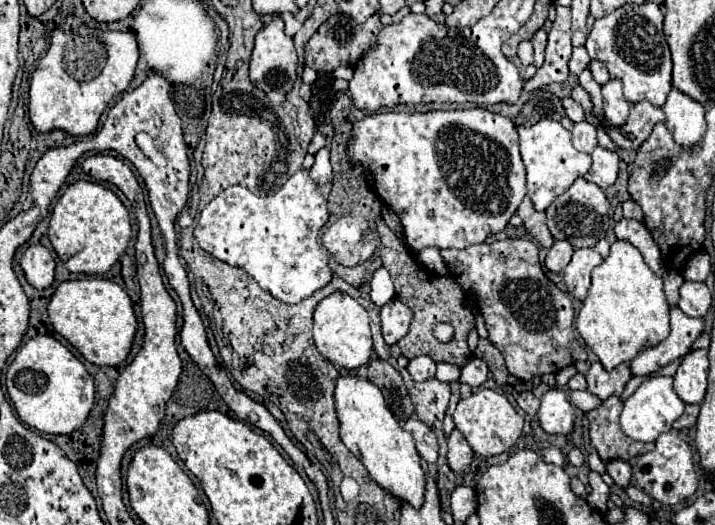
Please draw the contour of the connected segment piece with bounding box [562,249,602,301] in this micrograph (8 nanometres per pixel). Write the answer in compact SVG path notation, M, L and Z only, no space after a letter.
M576 249L574 251L572 261L562 271L564 283L572 297L576 297L580 301L586 299L586 293L590 287L590 273L600 263L602 263L602 257L594 249Z

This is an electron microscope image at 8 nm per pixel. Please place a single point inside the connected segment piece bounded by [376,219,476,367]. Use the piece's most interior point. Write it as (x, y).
(434, 299)

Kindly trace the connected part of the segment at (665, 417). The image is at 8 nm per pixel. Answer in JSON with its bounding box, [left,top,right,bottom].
[620,377,686,443]

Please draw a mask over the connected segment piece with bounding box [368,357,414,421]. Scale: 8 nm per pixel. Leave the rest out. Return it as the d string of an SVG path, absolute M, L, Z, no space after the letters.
M374 357L368 363L368 379L384 393L386 405L394 413L394 417L398 421L408 421L410 415L414 413L414 405L408 397L408 391L402 383L400 373L392 365Z

